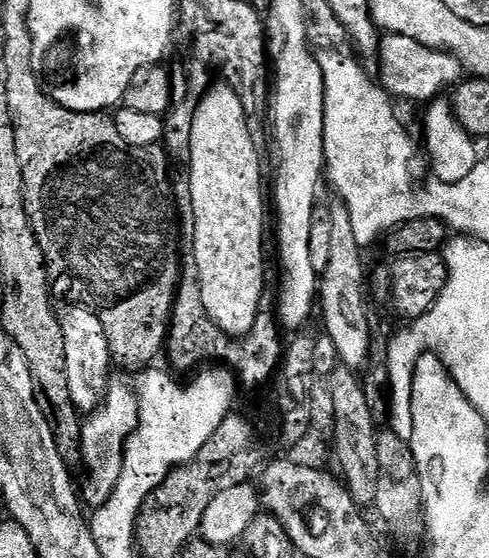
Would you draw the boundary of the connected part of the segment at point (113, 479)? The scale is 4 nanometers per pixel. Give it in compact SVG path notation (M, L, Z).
M111 396L107 403L97 409L97 411L87 418L82 425L81 444L82 455L85 464L88 463L88 497L86 493L86 501L92 504L92 507L99 507L107 504L112 499L112 493L120 486L122 478L125 476L123 471L124 452L127 449L127 441L134 435L136 429L139 428L140 406L130 396L114 397Z

